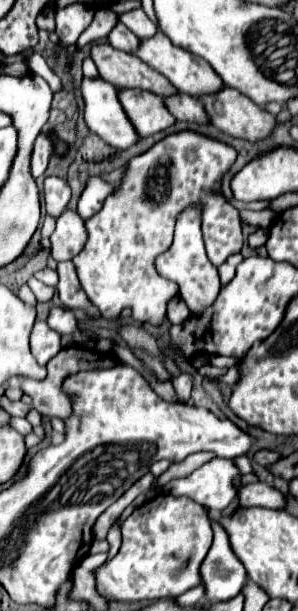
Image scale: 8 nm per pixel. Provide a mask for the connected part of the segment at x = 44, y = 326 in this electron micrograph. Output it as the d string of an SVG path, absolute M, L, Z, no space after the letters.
M38 320L34 324L32 336L30 336L30 348L34 358L38 360L38 364L48 364L48 360L52 356L56 356L62 348L60 342L60 334L54 332L46 320Z

